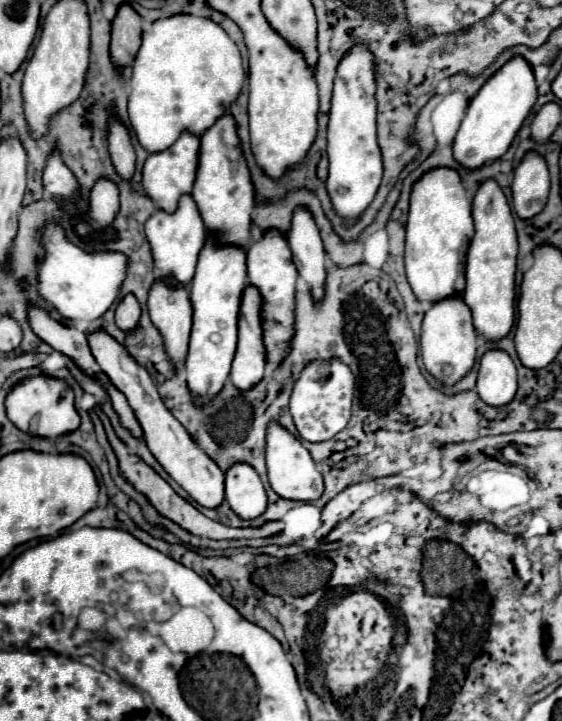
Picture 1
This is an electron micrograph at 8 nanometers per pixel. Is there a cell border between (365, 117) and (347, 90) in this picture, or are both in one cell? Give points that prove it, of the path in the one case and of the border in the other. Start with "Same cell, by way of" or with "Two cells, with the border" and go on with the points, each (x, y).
Same cell, by way of (352, 105)

